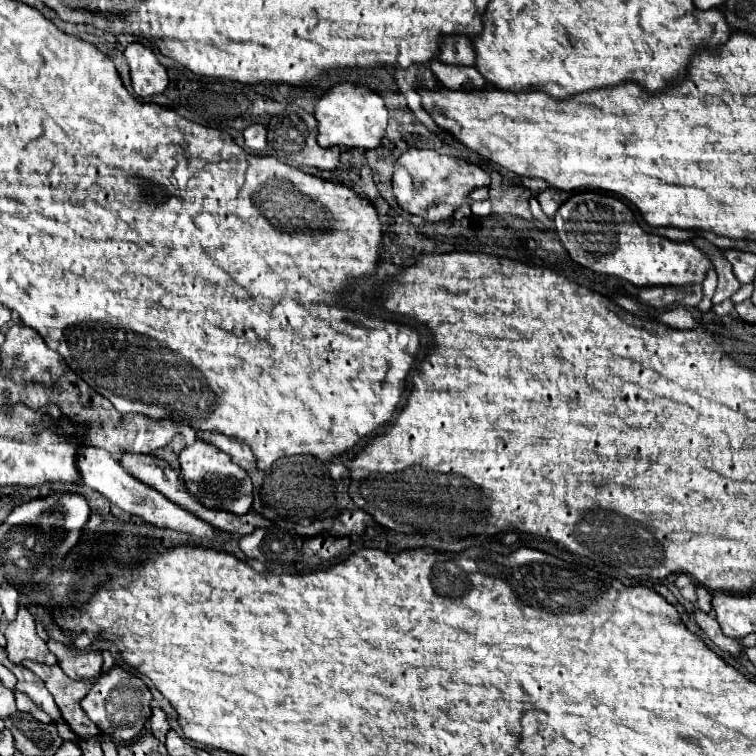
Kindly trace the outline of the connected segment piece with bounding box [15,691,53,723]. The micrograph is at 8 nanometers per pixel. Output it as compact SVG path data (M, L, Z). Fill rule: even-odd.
M17 691L17 695L15 695L15 699L17 699L17 709L19 711L25 711L25 713L31 713L35 719L39 719L41 723L53 723L53 719L43 711L43 709L39 709L25 693L19 693Z

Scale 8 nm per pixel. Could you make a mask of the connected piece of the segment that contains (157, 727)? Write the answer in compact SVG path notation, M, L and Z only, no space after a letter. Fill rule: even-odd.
M153 707L153 715L149 719L149 725L151 725L151 733L161 741L165 743L165 735L169 731L169 723L167 723L167 715L159 709L159 707Z

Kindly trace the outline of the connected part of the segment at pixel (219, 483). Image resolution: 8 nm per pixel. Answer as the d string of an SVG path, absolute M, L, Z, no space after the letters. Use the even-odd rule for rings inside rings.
M195 441L193 445L185 447L179 455L181 473L185 479L187 489L201 499L201 503L209 509L223 509L229 513L243 515L249 511L253 503L253 487L249 475L231 461L229 455L219 451L215 445L205 441Z

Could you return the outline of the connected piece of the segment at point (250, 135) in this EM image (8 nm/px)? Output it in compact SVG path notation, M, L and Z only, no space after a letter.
M249 125L243 131L245 145L253 151L263 151L267 147L267 129L263 125Z

